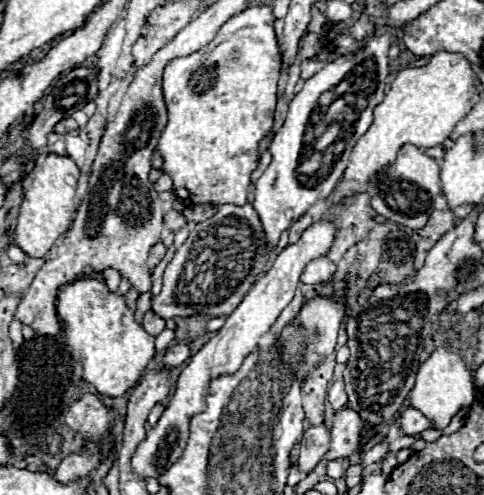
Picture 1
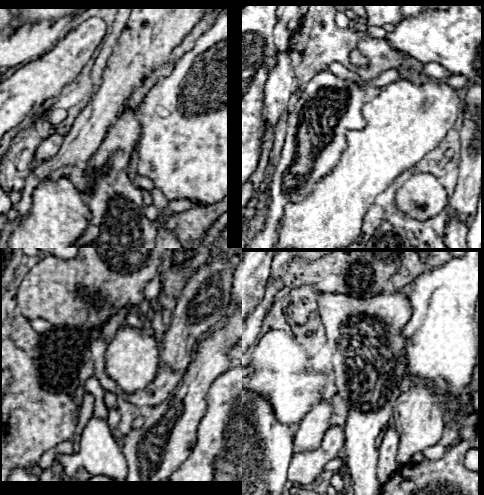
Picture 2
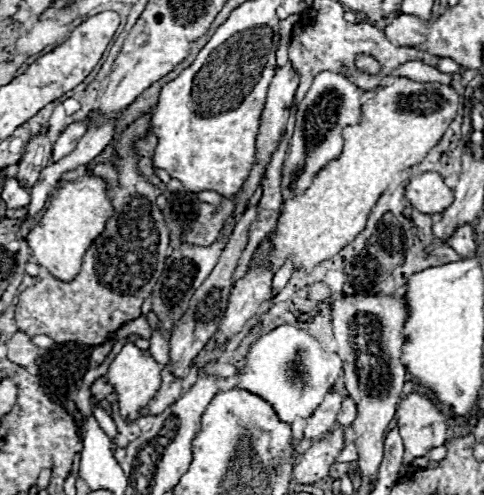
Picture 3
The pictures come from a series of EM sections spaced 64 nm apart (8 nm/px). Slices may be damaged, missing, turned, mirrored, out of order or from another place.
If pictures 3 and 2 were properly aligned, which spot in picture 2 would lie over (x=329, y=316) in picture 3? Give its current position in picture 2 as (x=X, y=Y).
(x=322, y=320)

